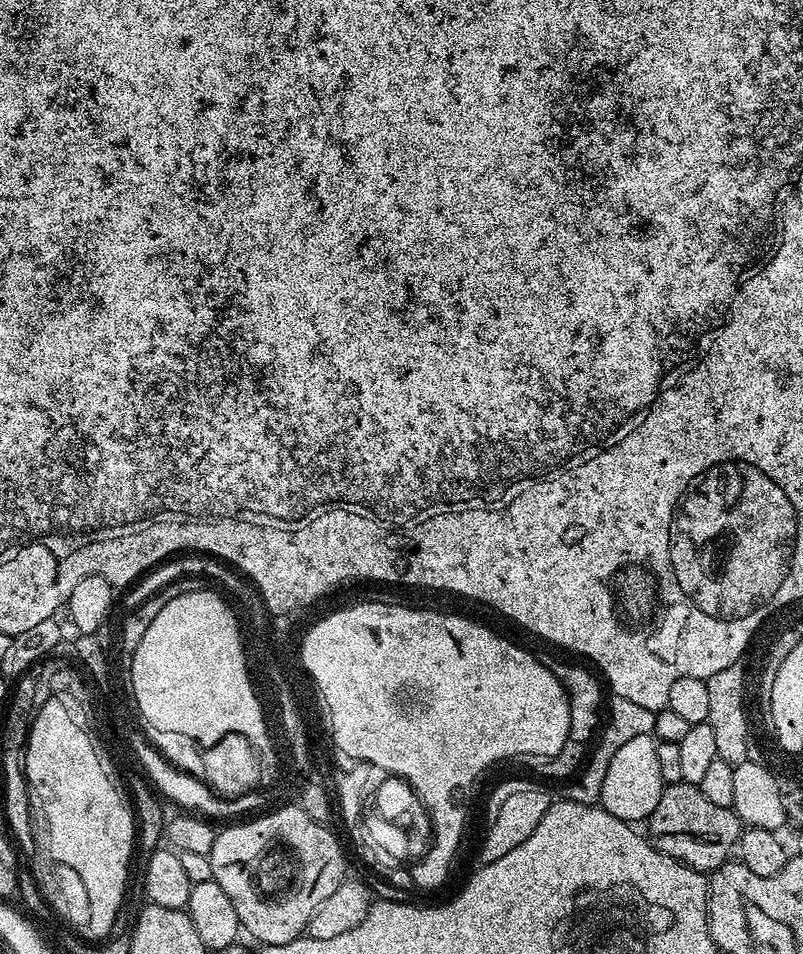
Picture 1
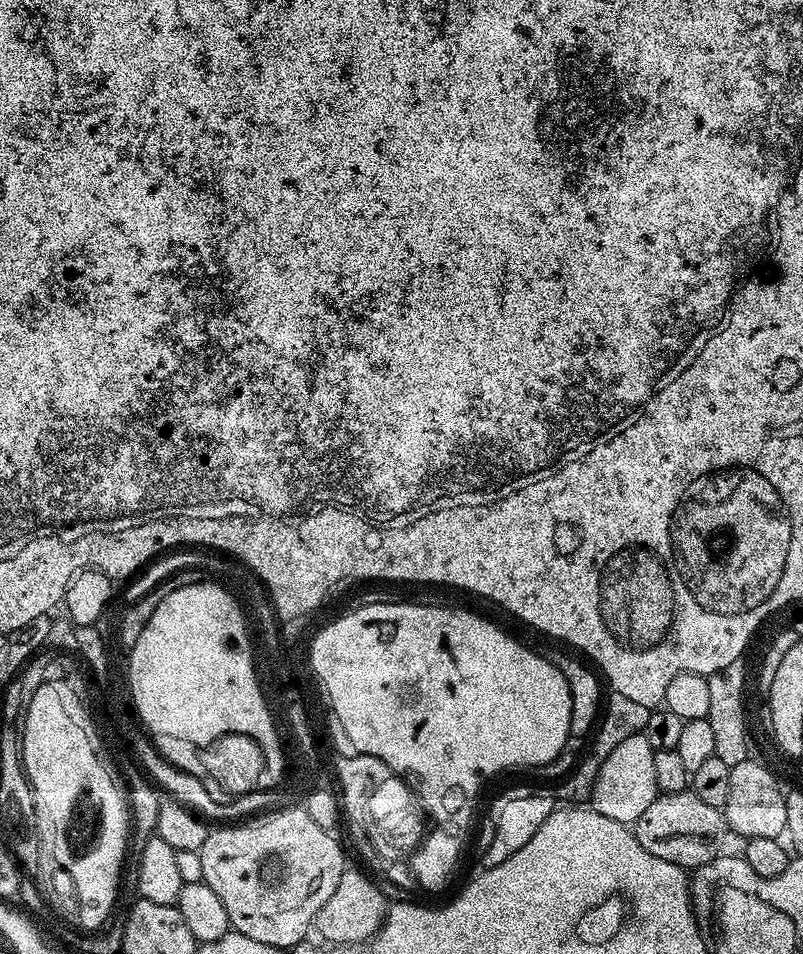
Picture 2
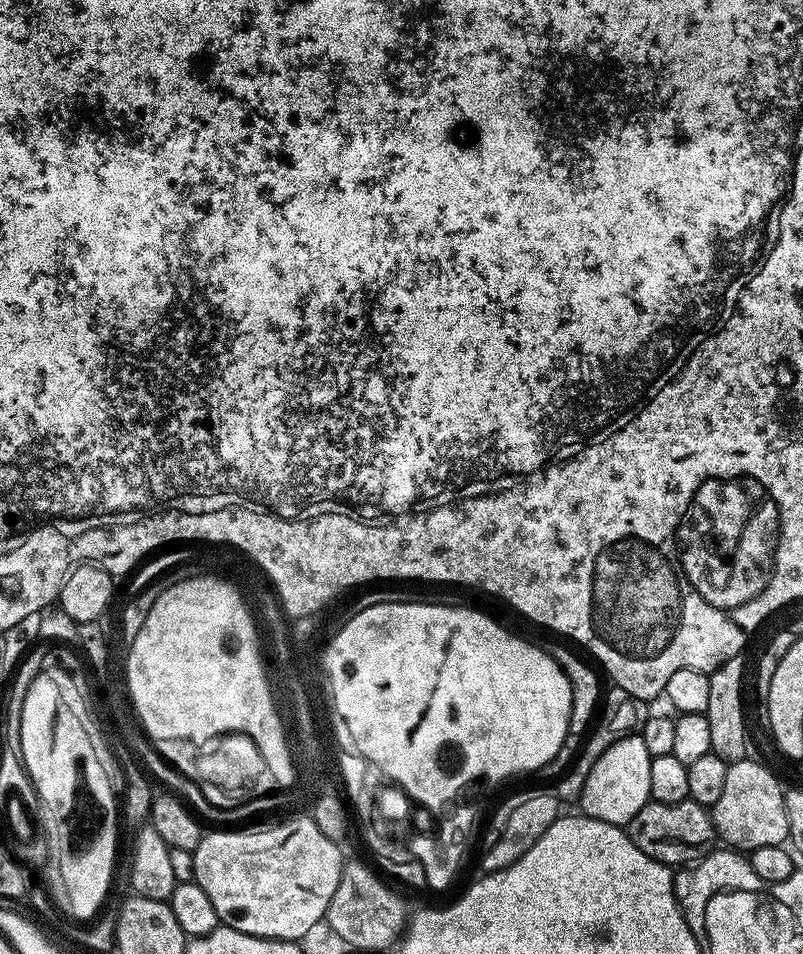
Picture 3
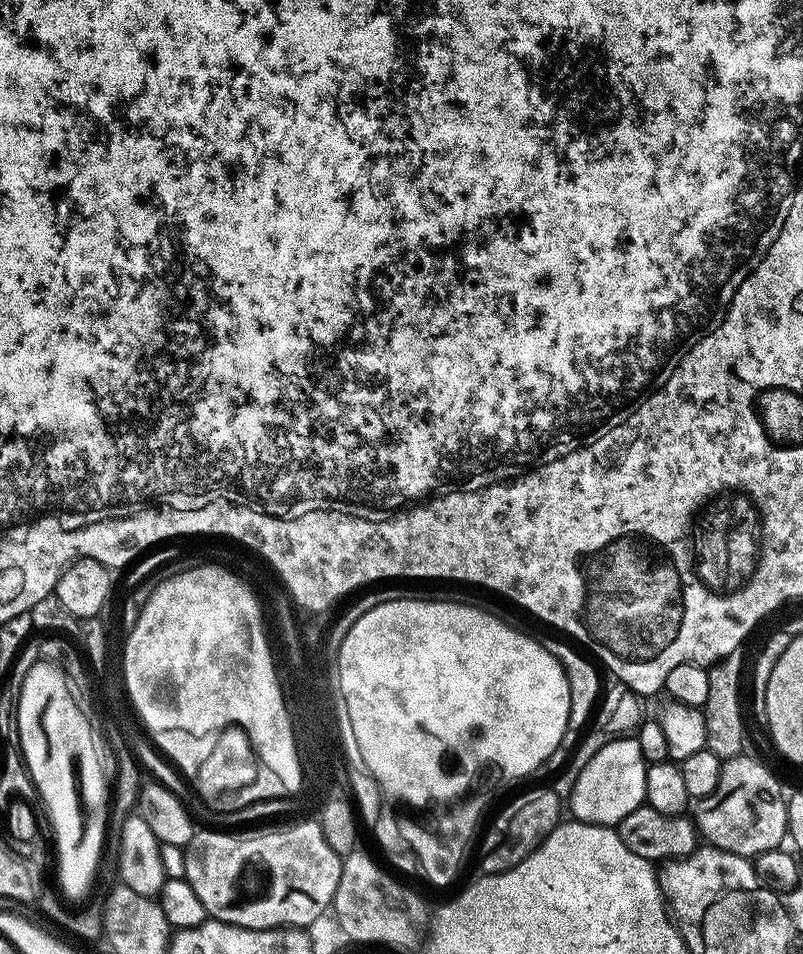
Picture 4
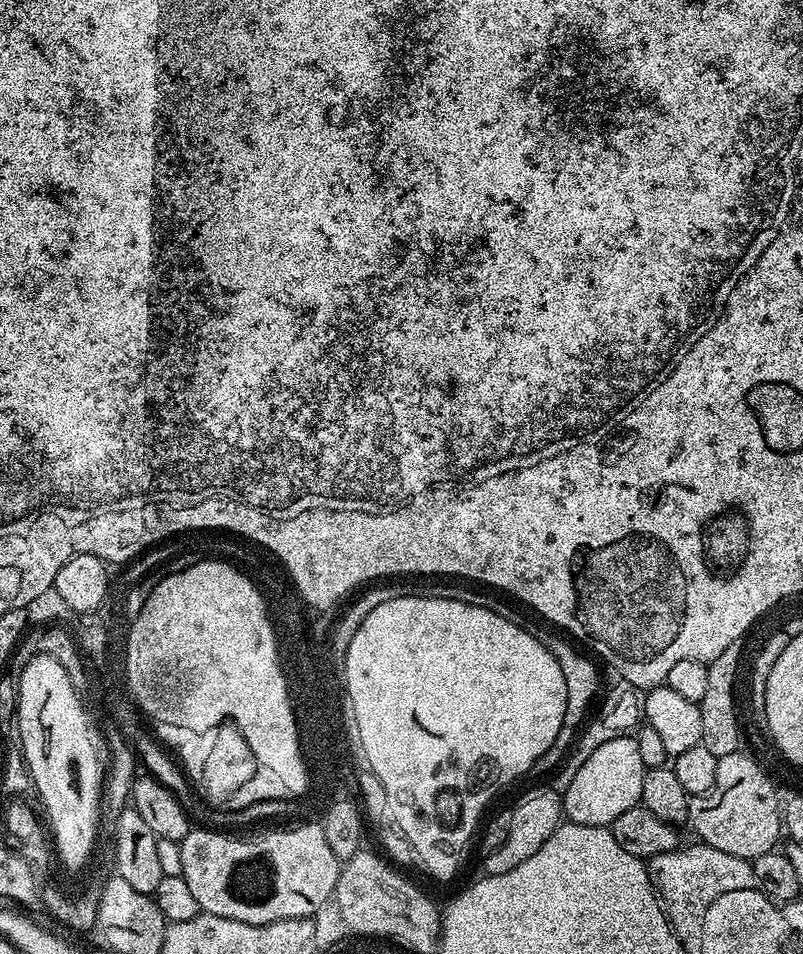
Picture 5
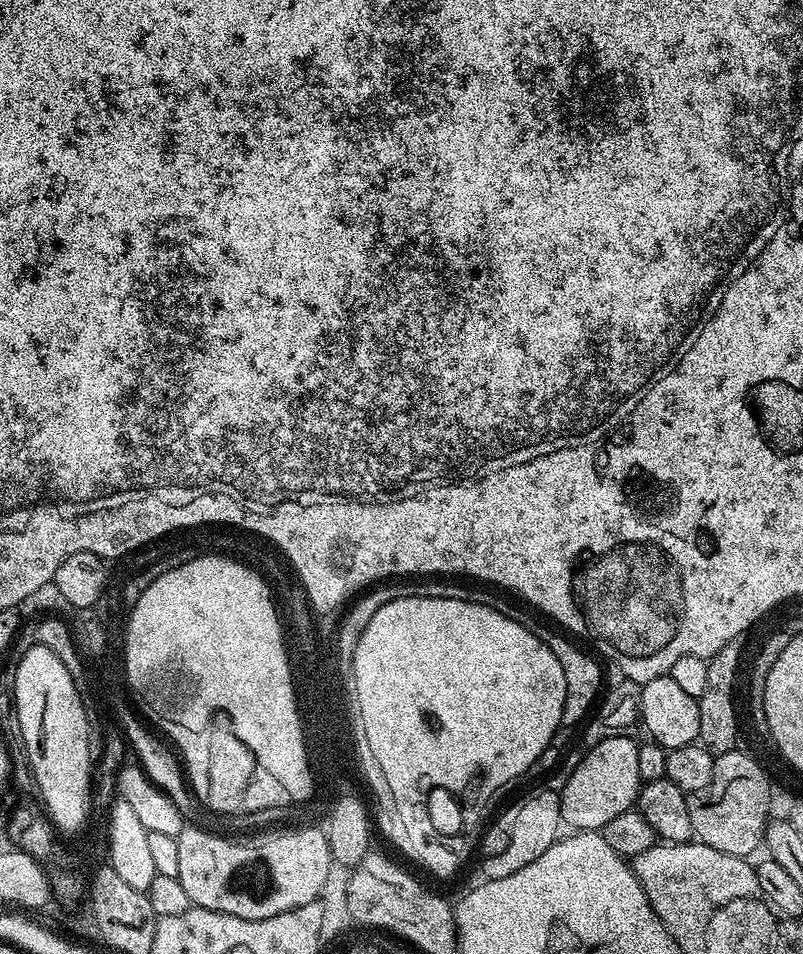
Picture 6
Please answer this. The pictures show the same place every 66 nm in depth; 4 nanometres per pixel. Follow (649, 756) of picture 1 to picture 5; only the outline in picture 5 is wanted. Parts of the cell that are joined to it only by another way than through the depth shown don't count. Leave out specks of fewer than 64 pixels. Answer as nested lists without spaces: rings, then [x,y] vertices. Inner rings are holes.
[[[635,735],[602,742],[602,746],[598,746],[598,750],[594,750],[594,754],[590,754],[578,769],[578,775],[570,782],[570,790],[562,794],[564,816],[573,824],[595,828],[611,826],[618,814],[626,814],[626,810],[640,804],[645,771]]]

